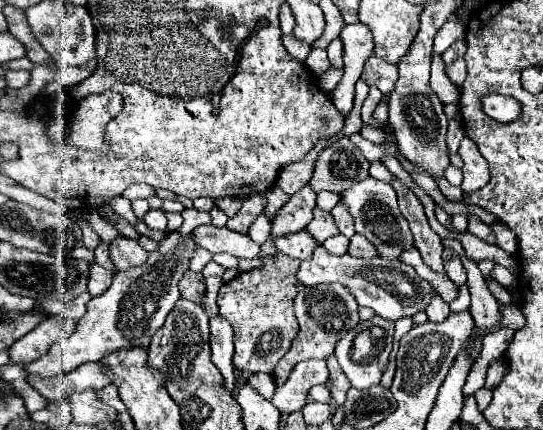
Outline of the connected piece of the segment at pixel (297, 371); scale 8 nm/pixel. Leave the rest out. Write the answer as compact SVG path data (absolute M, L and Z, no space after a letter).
M323 360L299 362L291 370L287 382L275 390L275 396L271 398L271 402L283 414L297 412L307 404L305 400L307 400L309 388L315 384L323 384L327 380L327 376L329 376L329 370Z

